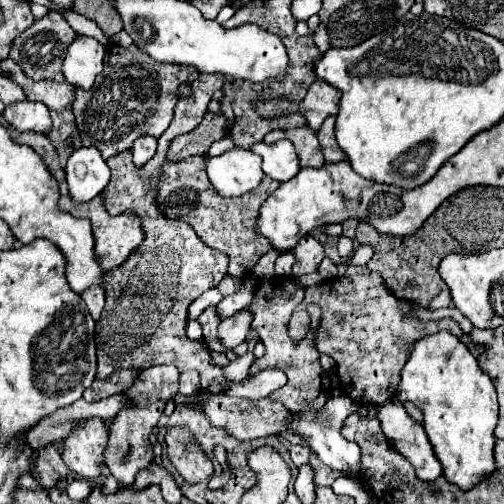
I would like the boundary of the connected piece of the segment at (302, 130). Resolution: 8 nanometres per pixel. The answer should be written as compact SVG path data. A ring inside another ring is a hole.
M299 127L299 129L287 129L287 131L271 131L265 135L265 143L275 143L279 139L289 139L299 155L301 167L321 167L325 159L321 157L321 147L317 145L317 135L309 127Z

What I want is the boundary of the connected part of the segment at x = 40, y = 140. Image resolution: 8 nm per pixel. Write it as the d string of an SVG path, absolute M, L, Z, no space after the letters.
M25 133L23 137L25 137L25 143L29 147L33 147L43 157L43 161L45 161L47 169L51 171L51 175L57 181L63 181L65 179L65 171L59 165L59 155L57 155L57 151L55 151L49 135L47 133Z

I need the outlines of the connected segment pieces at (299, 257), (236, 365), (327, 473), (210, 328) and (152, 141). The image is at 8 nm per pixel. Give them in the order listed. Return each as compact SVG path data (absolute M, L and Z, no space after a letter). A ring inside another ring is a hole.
M305 235L301 237L301 241L295 245L293 249L295 253L295 263L293 263L293 275L307 275L307 273L313 273L317 271L321 259L325 257L323 255L323 247L321 243L311 237L311 235Z
M253 333L253 337L251 337L248 342L249 348L247 353L235 358L229 365L223 368L225 378L229 378L233 382L242 382L247 378L249 368L255 359L253 350L257 341L259 341L259 335L257 335L257 333Z
M315 455L309 459L309 465L315 469L315 481L317 481L319 485L331 485L331 483L339 477L337 471L327 469L327 465L323 465Z
M207 307L201 315L199 315L199 323L203 327L203 335L205 335L205 343L211 351L217 353L227 353L229 349L225 349L225 345L221 345L221 339L217 337L217 327L221 323L221 317L217 315L215 307Z
M139 137L135 143L133 143L133 163L135 165L145 165L157 151L157 139L155 137Z

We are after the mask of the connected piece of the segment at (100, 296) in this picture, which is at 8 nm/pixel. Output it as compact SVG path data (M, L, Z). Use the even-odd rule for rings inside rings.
M91 287L91 289L83 291L81 297L83 297L83 301L87 303L89 313L93 315L93 319L99 321L99 315L101 315L103 305L105 305L105 291L103 291L103 287Z

